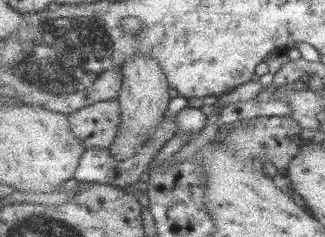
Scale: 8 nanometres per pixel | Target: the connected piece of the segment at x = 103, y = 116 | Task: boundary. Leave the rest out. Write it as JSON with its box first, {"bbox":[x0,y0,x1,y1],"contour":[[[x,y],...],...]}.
{"bbox":[68,99,121,149],"contour":[[[119,99],[99,101],[68,116],[75,137],[83,142],[83,148],[107,149],[115,144],[121,132],[121,108]]]}

